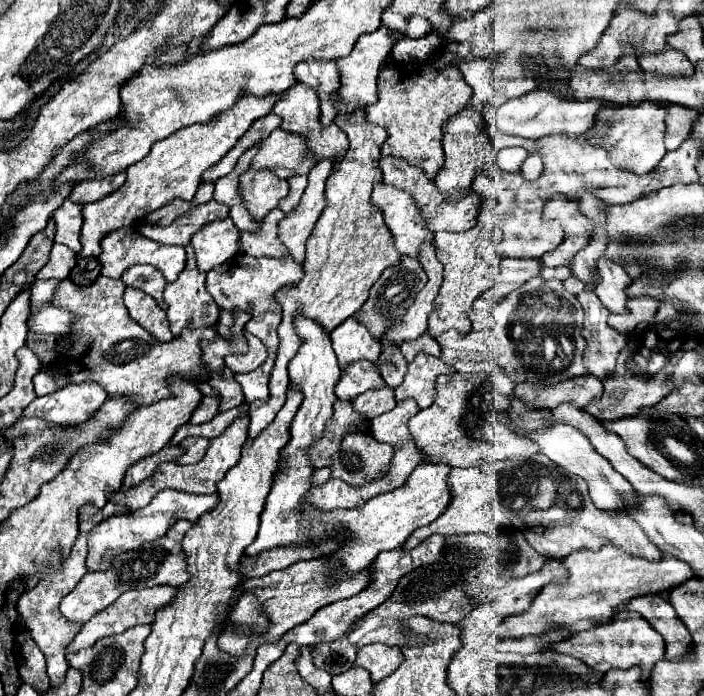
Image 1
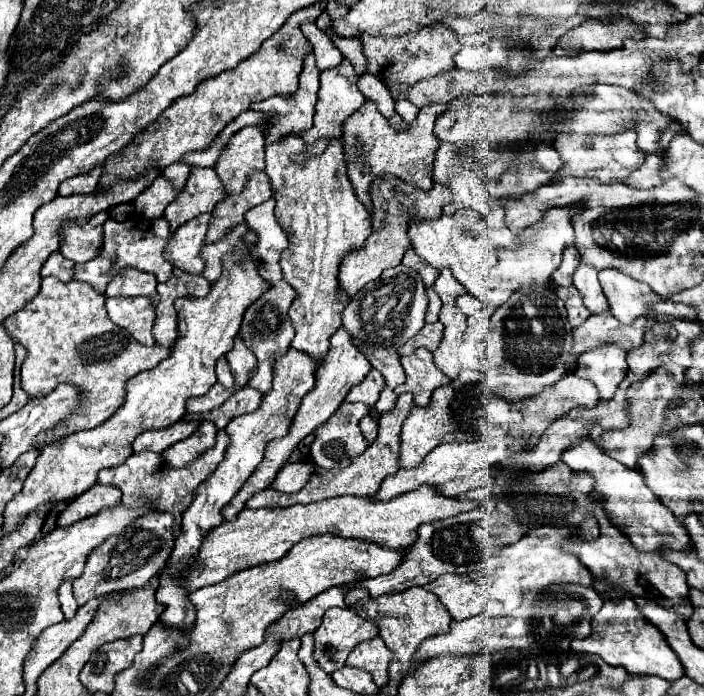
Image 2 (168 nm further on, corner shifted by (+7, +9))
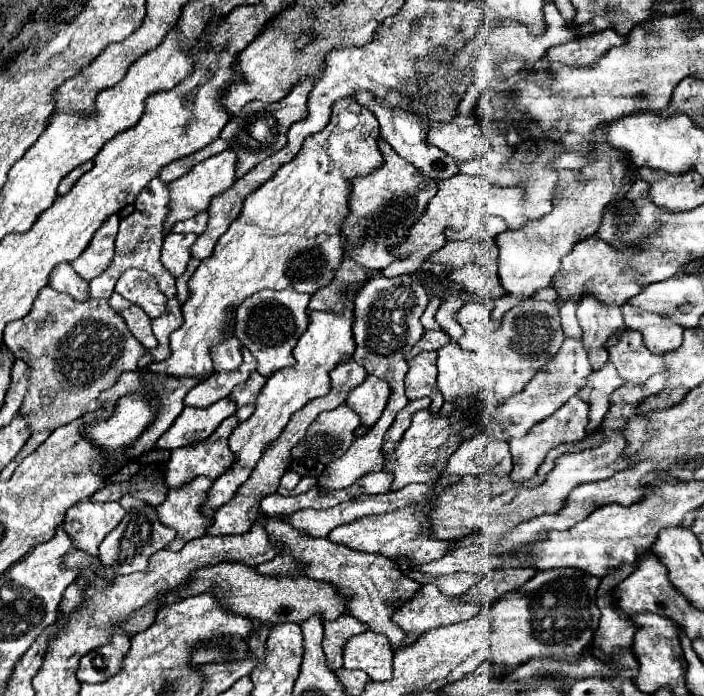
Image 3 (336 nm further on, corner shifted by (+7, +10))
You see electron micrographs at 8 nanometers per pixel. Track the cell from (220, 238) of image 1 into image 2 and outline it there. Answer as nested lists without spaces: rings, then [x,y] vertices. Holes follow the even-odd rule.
[[[204,213],[184,223],[184,227],[178,227],[178,231],[172,235],[164,253],[174,263],[174,267],[180,267],[196,275],[204,271],[206,261],[202,259],[202,249],[204,249],[210,219],[212,215]]]

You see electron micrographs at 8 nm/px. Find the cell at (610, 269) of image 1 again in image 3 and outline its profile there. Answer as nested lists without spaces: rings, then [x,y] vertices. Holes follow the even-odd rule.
[[[630,304],[622,306],[622,314],[628,330],[636,330],[644,336],[644,344],[652,354],[664,354],[676,346],[680,346],[684,328],[674,324],[664,314],[652,314],[638,310]]]

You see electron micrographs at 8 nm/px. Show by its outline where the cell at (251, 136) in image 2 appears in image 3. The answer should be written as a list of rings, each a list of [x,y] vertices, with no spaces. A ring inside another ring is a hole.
[[[224,150],[222,154],[212,156],[200,164],[196,164],[188,174],[174,180],[170,184],[172,186],[172,210],[168,212],[168,218],[164,220],[164,236],[170,232],[170,228],[178,220],[186,220],[186,218],[196,216],[202,210],[208,210],[210,200],[214,196],[224,194],[224,190],[228,190],[228,186],[232,186],[234,176],[236,176],[236,154],[232,154],[230,150]]]

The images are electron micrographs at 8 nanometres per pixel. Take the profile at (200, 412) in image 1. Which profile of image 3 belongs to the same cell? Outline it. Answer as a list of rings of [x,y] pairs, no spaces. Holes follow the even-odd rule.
[[[244,350],[244,362],[238,370],[232,370],[230,374],[212,374],[204,382],[200,382],[196,388],[192,388],[186,398],[184,406],[194,406],[194,408],[208,408],[210,404],[218,402],[220,398],[226,398],[234,386],[246,382],[250,374],[256,370],[256,358]]]

